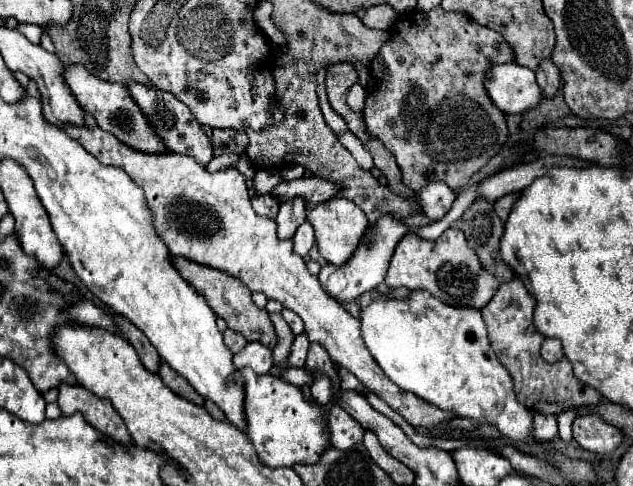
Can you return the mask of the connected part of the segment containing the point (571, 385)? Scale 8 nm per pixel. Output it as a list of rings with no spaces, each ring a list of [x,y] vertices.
[[[514,276],[512,282],[500,284],[494,298],[480,310],[484,324],[488,328],[490,346],[496,352],[500,364],[506,366],[508,370],[514,382],[514,392],[518,396],[518,402],[524,404],[528,410],[542,412],[542,414],[560,414],[564,410],[578,408],[578,406],[596,408],[598,404],[604,402],[604,396],[598,394],[598,390],[594,390],[592,386],[582,384],[574,376],[572,364],[566,358],[562,358],[560,362],[548,364],[540,356],[540,344],[544,334],[540,334],[540,330],[534,324],[534,318],[532,318],[534,306],[536,306],[536,298],[532,298],[524,282],[520,282],[520,278]]]

